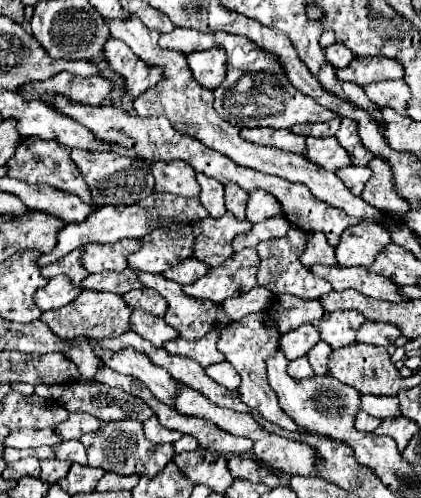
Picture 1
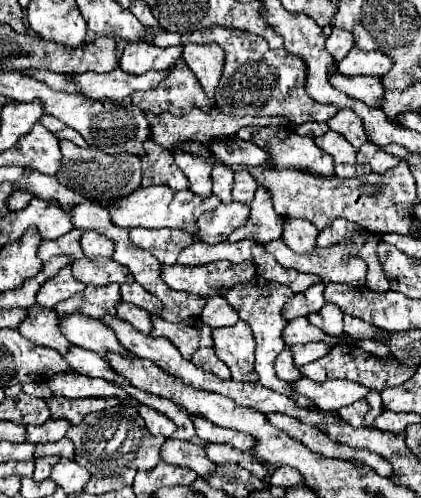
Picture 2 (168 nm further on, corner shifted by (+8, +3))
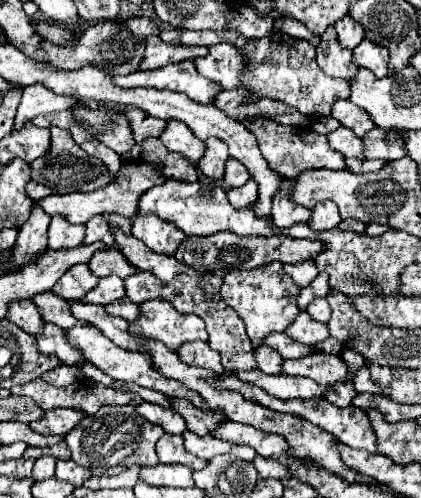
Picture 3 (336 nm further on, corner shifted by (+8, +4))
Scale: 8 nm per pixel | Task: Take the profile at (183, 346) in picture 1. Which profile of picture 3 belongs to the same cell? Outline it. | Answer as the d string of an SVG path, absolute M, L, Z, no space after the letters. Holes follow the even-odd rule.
M150 299L140 305L140 311L140 319L130 323L132 333L164 341L172 351L188 341L208 341L204 321L194 313L178 313L168 301Z

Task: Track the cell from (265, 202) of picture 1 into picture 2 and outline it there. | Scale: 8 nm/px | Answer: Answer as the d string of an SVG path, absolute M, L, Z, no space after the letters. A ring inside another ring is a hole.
M238 170L234 172L234 188L232 188L232 198L244 204L250 204L256 192L256 180L248 170Z

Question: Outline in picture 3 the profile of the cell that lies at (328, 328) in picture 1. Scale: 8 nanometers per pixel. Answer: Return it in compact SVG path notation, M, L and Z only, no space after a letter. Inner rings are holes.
M316 299L316 301L312 301L312 303L308 305L306 313L308 313L312 319L316 319L316 321L326 323L326 321L330 319L330 305L328 305L326 299Z

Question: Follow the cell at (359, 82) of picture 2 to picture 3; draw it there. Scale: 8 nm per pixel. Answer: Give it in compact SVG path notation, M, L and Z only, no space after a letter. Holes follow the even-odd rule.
M328 27L320 39L322 41L316 47L316 59L318 59L320 69L328 77L340 77L340 79L352 83L352 77L356 77L356 69L360 69L360 67L352 63L352 57L350 57L352 53L348 49L340 47L334 27Z

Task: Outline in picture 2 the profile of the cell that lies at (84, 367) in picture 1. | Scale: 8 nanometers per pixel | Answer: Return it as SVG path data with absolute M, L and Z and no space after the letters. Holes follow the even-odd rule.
M32 306L26 310L26 318L20 322L20 334L24 334L28 340L40 344L40 346L50 346L64 354L68 350L68 340L64 334L60 334L58 328L58 314L52 308L42 308L42 306Z

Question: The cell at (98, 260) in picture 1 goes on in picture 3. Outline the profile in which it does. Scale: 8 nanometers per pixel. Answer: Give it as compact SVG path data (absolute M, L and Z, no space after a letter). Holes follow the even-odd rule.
M96 215L86 223L86 239L84 239L84 243L92 245L96 241L104 243L106 247L114 247L116 245L114 237L112 237L112 233L110 233L110 229L108 229L108 225L106 225L102 215Z

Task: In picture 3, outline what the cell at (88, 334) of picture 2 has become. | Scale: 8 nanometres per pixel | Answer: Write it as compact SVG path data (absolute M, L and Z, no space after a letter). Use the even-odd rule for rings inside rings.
M50 291L34 297L32 301L40 307L42 317L44 317L46 323L60 325L60 329L64 329L64 331L68 331L68 329L72 329L72 327L76 327L76 325L86 325L86 321L80 321L80 319L72 317L72 311L68 309L68 305L70 305L68 301L56 297L56 295L50 293Z

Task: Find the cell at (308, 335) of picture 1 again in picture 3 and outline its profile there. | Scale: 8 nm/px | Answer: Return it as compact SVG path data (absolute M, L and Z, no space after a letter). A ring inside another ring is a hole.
M302 311L292 325L288 325L286 335L294 341L300 341L304 345L316 345L320 341L326 341L330 337L328 325L314 321L306 311Z

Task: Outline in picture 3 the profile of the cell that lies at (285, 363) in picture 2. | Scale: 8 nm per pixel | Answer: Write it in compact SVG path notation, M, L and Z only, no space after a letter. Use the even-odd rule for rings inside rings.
M262 345L260 349L256 349L256 361L258 361L258 369L262 373L266 373L266 375L282 375L284 359L274 349L268 349L268 345Z

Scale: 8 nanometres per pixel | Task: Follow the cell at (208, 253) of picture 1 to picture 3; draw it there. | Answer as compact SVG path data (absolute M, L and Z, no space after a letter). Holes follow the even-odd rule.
M250 179L242 189L228 189L226 195L228 195L228 201L234 209L246 209L248 205L252 205L256 201L256 183Z

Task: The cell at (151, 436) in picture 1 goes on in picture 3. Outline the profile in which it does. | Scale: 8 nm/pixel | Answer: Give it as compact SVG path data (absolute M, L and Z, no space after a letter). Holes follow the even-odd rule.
M140 403L136 407L136 411L148 419L152 425L160 425L168 435L176 435L176 433L184 433L186 429L186 423L184 419L172 411L172 409L166 409L166 407L160 407L160 405L154 405L154 403Z

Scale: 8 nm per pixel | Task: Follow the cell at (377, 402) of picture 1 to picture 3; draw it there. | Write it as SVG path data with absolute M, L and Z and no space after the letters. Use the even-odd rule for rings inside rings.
M242 371L236 373L242 381L250 381L274 397L280 399L310 399L310 397L324 397L328 385L316 385L316 381L306 377L290 377L290 375L266 375L260 371Z

